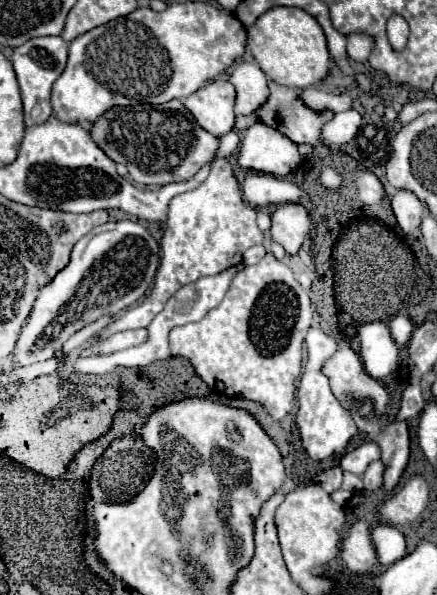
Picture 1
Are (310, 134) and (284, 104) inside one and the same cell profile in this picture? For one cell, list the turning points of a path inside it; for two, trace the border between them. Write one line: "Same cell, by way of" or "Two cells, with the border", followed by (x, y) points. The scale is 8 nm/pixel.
Same cell, by way of (295, 120)

